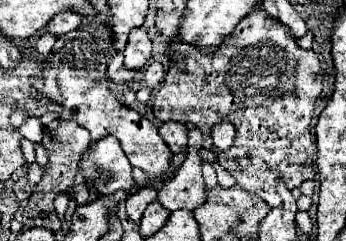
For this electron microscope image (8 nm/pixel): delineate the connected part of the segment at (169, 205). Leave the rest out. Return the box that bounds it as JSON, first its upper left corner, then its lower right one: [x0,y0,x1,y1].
[159,130,205,210]

